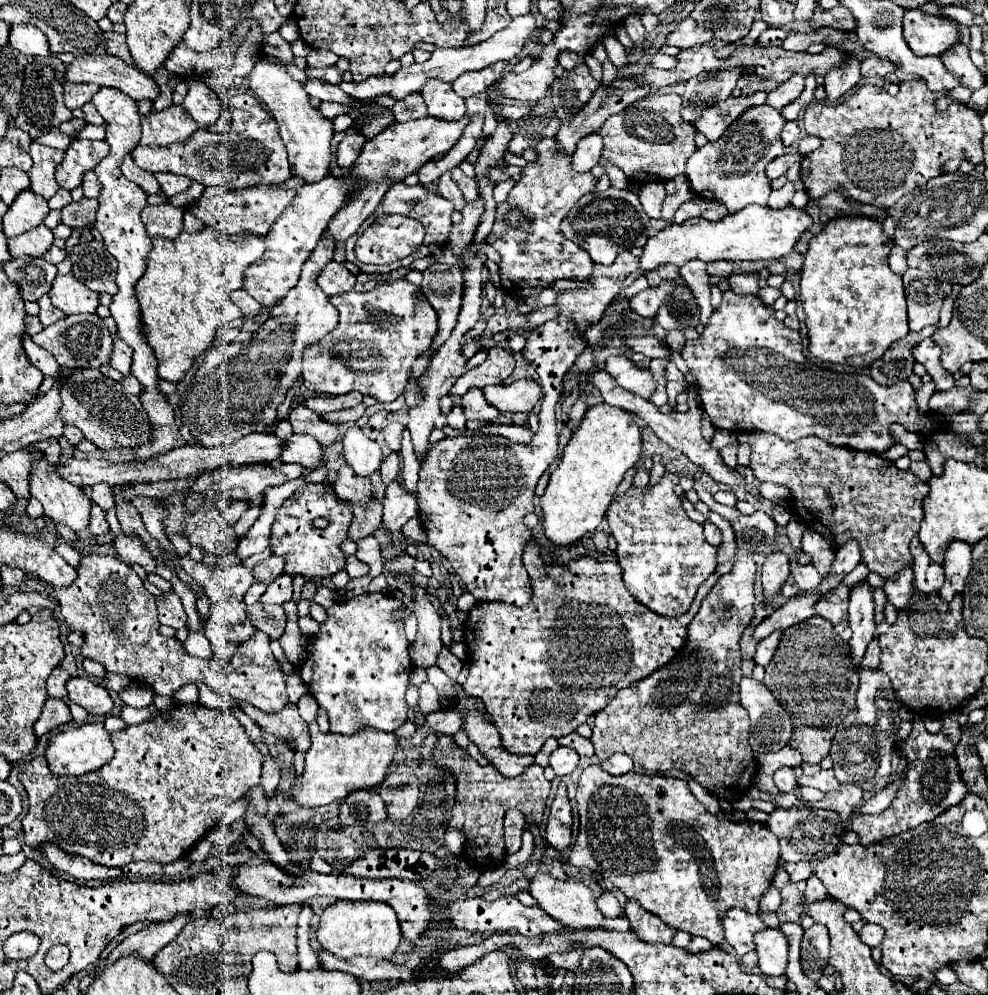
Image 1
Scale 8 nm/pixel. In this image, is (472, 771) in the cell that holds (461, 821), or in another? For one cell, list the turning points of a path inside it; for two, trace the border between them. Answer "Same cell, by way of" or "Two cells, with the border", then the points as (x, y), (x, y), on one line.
Same cell, by way of (460, 817)

